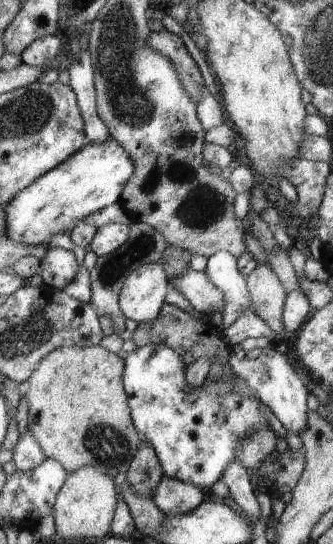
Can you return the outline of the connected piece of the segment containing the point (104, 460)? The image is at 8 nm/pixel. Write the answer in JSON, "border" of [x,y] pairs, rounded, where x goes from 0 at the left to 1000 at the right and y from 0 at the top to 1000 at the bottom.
{"border":[[[300,632],[261,640],[192,636],[150,649],[84,699],[90,711],[75,726],[87,744],[81,789],[117,809],[141,840],[177,847],[207,869],[270,857],[342,881],[384,866],[417,829],[429,807],[396,778],[378,741],[384,724],[372,722],[369,710],[372,665]]]}

